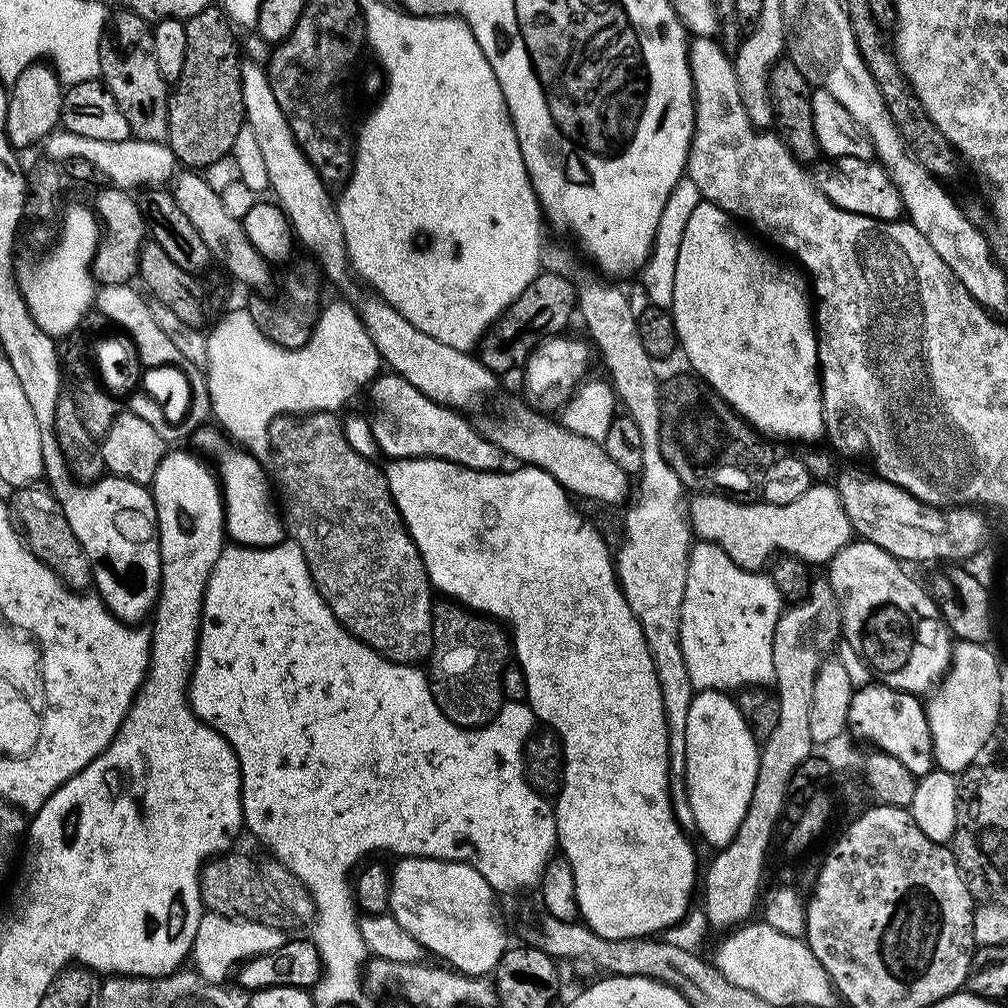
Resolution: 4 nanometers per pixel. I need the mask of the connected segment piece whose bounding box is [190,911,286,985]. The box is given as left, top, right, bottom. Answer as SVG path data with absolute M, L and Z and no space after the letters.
M205 911L198 922L198 934L194 934L192 951L190 953L191 963L194 970L203 980L211 984L223 985L224 979L233 975L234 969L243 964L252 956L270 954L278 950L285 942L285 933L282 934L276 928L268 924L259 924L256 918L233 918L220 916L217 912Z

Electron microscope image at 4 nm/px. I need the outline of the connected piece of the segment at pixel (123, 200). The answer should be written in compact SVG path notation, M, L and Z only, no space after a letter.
M106 186L97 192L92 206L101 222L102 235L92 260L93 279L102 286L126 285L137 277L140 249L148 236L147 221L141 214L139 201L127 189Z

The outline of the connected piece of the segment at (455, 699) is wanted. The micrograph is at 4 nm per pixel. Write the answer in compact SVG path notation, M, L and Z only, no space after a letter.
M452 602L440 603L432 609L430 683L434 702L442 714L446 714L446 718L459 728L478 728L491 724L500 715L500 707L506 702L504 667L508 660L510 664L509 637L495 619L485 618Z

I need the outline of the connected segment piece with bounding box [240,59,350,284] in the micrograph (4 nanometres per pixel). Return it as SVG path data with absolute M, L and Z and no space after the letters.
M245 59L240 65L240 85L246 128L254 134L258 142L258 150L262 150L262 162L266 162L268 187L275 203L287 216L291 234L298 241L299 247L301 244L313 256L309 257L322 273L323 279L333 280L336 284L342 283L347 276L350 276L350 261L346 234L336 213L336 200L333 195L331 197L328 194L329 187L321 180L316 168L298 146L282 114L282 106L278 106L278 101L274 98L274 90L270 90L265 65Z

